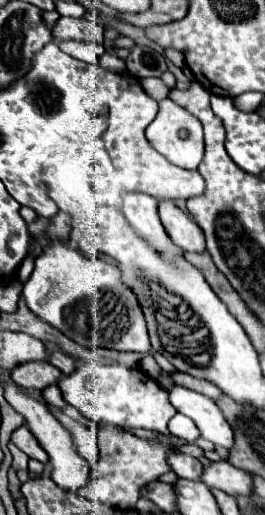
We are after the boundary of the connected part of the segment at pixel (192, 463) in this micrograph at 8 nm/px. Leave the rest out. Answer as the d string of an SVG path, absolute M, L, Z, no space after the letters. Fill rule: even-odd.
M171 451L171 453L167 455L167 463L169 463L171 471L177 473L179 477L199 479L199 475L201 475L201 463L199 463L195 457L189 457L189 455Z

